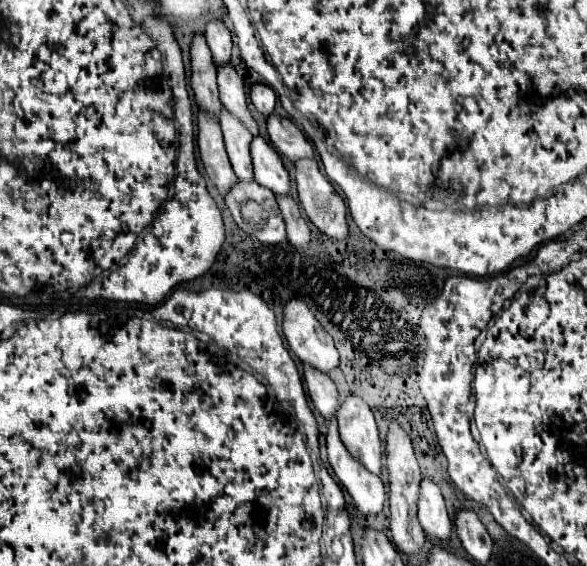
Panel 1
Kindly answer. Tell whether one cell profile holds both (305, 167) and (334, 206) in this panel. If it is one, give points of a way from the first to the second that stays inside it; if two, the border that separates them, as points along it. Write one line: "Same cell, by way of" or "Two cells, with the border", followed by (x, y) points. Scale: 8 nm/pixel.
Same cell, by way of (320, 185)

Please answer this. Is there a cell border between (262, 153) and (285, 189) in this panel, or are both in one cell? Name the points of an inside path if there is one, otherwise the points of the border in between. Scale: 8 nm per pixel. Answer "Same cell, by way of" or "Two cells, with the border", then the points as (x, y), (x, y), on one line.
Same cell, by way of (284, 176)

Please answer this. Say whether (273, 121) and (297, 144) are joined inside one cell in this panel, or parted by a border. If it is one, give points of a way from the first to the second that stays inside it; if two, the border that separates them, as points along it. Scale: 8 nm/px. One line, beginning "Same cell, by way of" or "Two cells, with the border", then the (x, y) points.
Same cell, by way of (290, 139)

